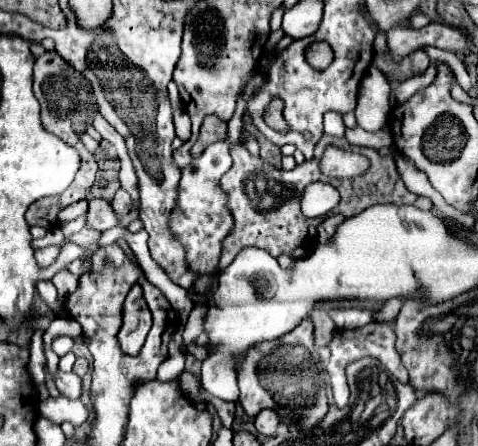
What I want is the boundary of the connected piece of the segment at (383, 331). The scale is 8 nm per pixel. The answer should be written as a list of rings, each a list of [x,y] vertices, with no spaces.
[[[371,323],[371,325],[365,325],[365,327],[359,327],[359,329],[343,329],[343,331],[337,331],[329,343],[329,349],[331,349],[331,357],[329,357],[329,363],[327,363],[327,373],[329,373],[329,379],[331,379],[331,389],[333,389],[333,399],[339,407],[345,407],[347,403],[347,395],[349,395],[349,387],[347,387],[347,381],[345,381],[345,367],[349,365],[349,361],[355,361],[355,359],[361,359],[365,355],[373,355],[377,357],[395,377],[397,381],[401,383],[409,383],[409,375],[407,375],[407,369],[401,365],[401,357],[397,357],[397,351],[395,351],[395,333],[393,333],[393,325],[383,325],[383,323]]]

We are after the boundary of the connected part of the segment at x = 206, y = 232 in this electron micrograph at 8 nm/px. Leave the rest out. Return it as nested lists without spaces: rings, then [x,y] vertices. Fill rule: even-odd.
[[[239,93],[237,101],[237,111],[233,119],[229,121],[229,137],[225,141],[213,143],[205,149],[205,153],[197,159],[193,159],[187,167],[181,169],[181,181],[177,187],[177,205],[169,213],[169,231],[177,237],[177,241],[185,249],[185,261],[191,271],[197,275],[213,275],[217,273],[217,261],[221,255],[223,241],[229,233],[235,229],[235,219],[229,211],[229,193],[221,187],[219,179],[221,175],[231,167],[231,155],[229,155],[229,145],[239,141],[239,131],[241,131],[241,115],[245,109],[243,93]]]

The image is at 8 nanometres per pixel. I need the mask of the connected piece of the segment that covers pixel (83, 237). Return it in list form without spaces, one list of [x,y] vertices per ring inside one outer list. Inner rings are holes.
[[[83,227],[79,233],[75,233],[75,235],[71,237],[71,241],[77,243],[77,245],[81,245],[81,247],[87,247],[87,249],[95,251],[95,249],[97,249],[97,239],[99,239],[99,235],[101,235],[99,231],[93,231],[93,229]]]

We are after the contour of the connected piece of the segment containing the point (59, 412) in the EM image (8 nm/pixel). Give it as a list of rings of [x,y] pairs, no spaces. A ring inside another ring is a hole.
[[[61,395],[57,399],[49,397],[47,401],[41,401],[39,415],[51,419],[57,425],[61,425],[63,421],[71,421],[74,427],[79,427],[87,419],[87,409],[81,401],[71,401]]]

